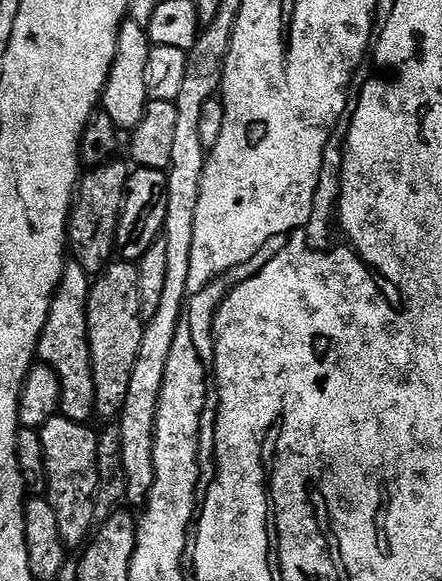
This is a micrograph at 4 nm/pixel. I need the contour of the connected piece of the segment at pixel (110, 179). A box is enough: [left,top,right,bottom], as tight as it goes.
[67,161,129,277]

